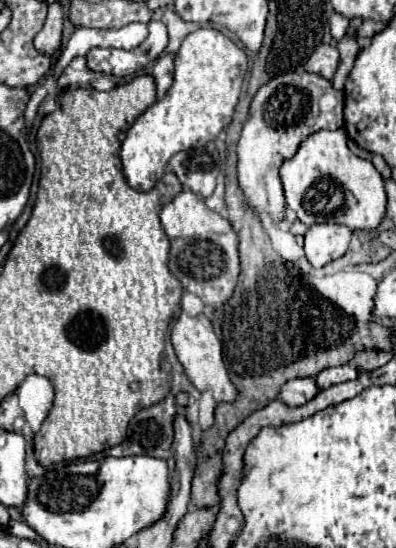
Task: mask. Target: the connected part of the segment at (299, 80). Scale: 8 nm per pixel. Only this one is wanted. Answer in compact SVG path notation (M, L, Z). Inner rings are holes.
M299 69L267 81L251 101L251 109L237 145L239 185L247 197L247 205L257 215L267 215L273 221L281 221L285 217L285 197L279 179L281 163L291 159L301 141L313 131L339 127L343 127L343 93L335 91L327 79ZM325 93L333 93L337 97L337 105L329 111L321 109L321 99Z

